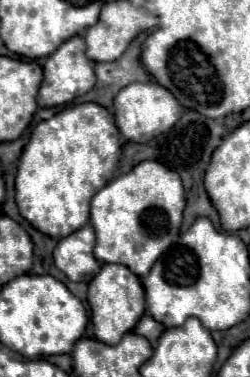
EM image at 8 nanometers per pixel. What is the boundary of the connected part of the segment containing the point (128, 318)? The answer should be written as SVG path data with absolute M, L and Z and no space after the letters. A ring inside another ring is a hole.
M103 265L99 275L93 277L89 283L89 295L87 295L89 307L91 307L91 321L95 337L107 345L117 345L117 341L133 331L139 317L145 311L145 291L135 273L125 269L125 265Z

